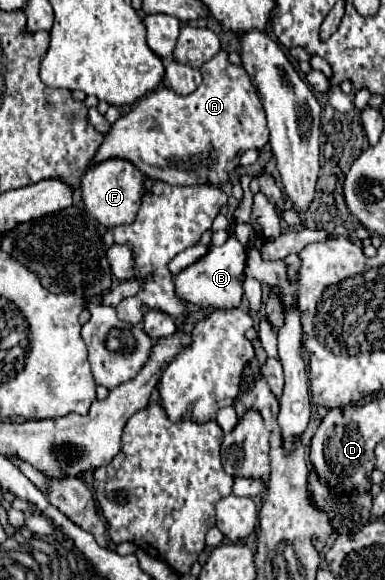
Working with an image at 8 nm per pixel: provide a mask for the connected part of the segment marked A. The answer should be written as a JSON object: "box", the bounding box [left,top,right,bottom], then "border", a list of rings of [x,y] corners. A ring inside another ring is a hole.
{"box":[88,50,268,186],"border":[[[224,50],[202,66],[202,76],[202,84],[190,96],[174,94],[170,88],[146,94],[136,108],[110,126],[88,168],[110,158],[122,158],[132,162],[144,176],[172,186],[228,184],[240,156],[268,142],[266,114],[248,72],[234,66]]]}

